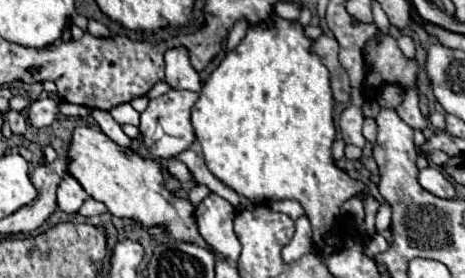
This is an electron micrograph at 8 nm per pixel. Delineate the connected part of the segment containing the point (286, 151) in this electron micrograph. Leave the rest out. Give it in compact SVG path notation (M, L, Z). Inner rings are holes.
M272 16L272 22L266 24L258 24L258 26L250 26L246 38L238 44L236 50L228 52L226 58L220 62L220 66L210 74L210 78L206 80L198 102L192 106L192 126L196 132L196 138L202 146L202 154L204 154L204 162L208 166L208 170L220 180L224 182L228 188L232 188L236 194L252 200L254 204L264 204L264 202L278 202L278 200L298 200L302 204L302 208L306 210L306 216L312 222L312 230L314 230L314 242L322 252L334 252L334 240L330 230L334 228L336 216L340 206L350 200L350 198L360 198L364 200L364 196L368 194L368 186L362 184L360 180L350 178L342 168L336 166L334 158L332 158L332 142L336 136L336 128L332 122L332 92L330 92L330 74L328 68L318 60L318 56L314 56L310 52L312 40L304 36L302 26L290 22L290 20L282 20L280 16Z

